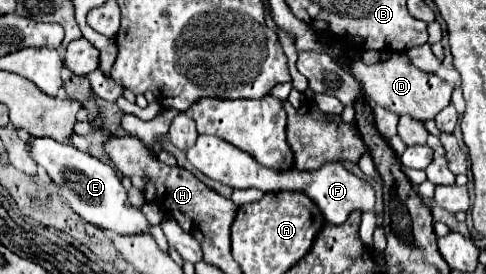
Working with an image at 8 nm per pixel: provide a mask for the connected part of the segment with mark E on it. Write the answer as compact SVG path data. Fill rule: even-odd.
M49 137L35 139L31 143L31 155L33 159L49 173L55 185L61 187L61 195L67 199L69 207L87 223L113 231L117 235L137 235L137 233L149 233L149 221L143 215L141 209L133 207L127 201L125 187L119 181L117 171L101 163L89 153L83 153L75 149L71 143L57 143Z

